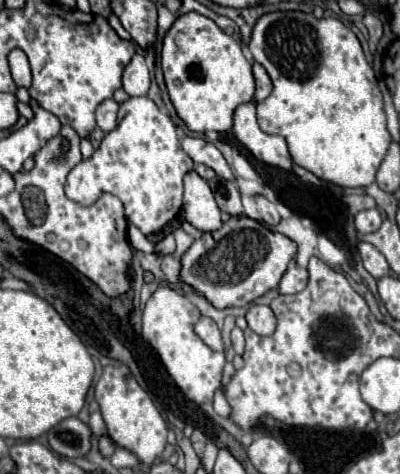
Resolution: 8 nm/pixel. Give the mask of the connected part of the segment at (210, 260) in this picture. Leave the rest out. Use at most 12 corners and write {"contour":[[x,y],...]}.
{"contour":[[246,215],[200,237],[180,281],[216,309],[276,289],[294,241]]}

